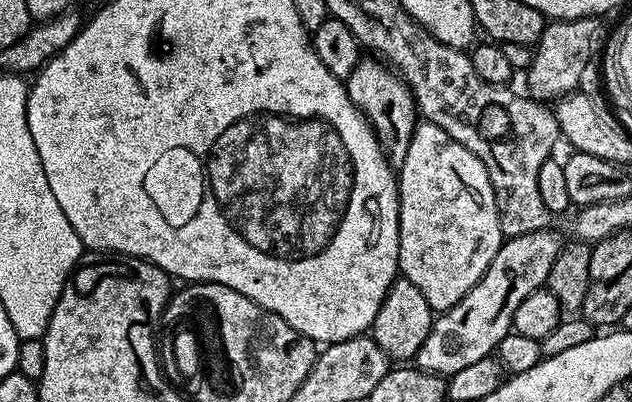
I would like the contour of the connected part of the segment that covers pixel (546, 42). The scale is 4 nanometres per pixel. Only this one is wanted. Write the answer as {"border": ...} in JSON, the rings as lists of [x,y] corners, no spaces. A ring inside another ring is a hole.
{"border":[[[583,16],[577,20],[553,20],[545,23],[544,32],[535,45],[532,65],[526,69],[528,76],[527,95],[541,102],[555,102],[569,92],[581,87],[580,79],[592,60],[592,55],[601,47],[606,32],[600,29],[601,21],[595,16]]]}

